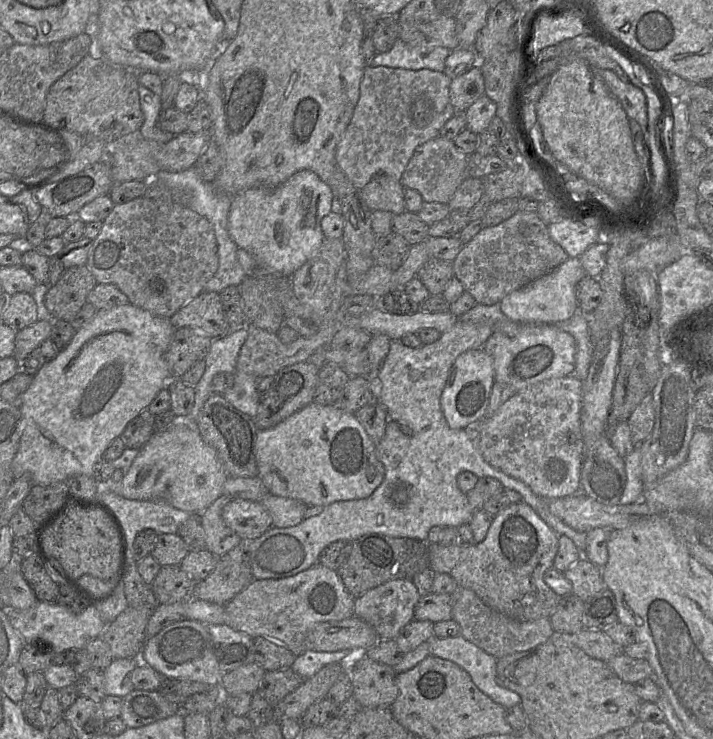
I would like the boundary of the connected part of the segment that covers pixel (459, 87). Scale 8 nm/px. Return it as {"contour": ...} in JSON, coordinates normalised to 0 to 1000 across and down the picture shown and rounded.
{"contour":[[[670,87],[633,108],[630,129],[638,153],[651,153],[679,126],[679,106]]]}

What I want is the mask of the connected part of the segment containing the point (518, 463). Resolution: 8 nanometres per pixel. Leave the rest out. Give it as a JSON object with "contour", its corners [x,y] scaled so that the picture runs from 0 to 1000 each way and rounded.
{"contour":[[[805,506],[763,513],[721,529],[689,564],[679,566],[672,574],[677,620],[689,631],[735,652],[762,675],[780,675],[812,667],[818,622],[815,540],[816,514]]]}

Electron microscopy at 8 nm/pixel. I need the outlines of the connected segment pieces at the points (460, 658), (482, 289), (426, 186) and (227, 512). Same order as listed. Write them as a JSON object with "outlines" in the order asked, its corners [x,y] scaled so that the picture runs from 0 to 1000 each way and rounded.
{"outlines":[[[[648,859],[628,863],[607,862],[603,886],[634,894],[661,915],[665,926],[693,950],[707,958],[731,953],[727,938],[697,924],[697,892],[669,876]]],[[[727,286],[696,306],[677,307],[635,352],[635,367],[669,410],[700,410],[711,398],[770,369],[798,346],[774,325],[753,287]]],[[[619,184],[610,185],[582,202],[561,246],[567,254],[588,260],[595,273],[628,276],[644,250],[655,240],[655,212],[634,189]]],[[[324,675],[311,690],[311,701],[341,732],[353,732],[381,713],[380,697],[363,678]]]]}

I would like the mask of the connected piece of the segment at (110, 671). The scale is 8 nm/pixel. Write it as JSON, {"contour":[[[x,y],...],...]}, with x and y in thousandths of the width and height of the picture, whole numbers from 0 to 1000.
{"contour":[[[158,892],[146,909],[146,931],[149,940],[174,943],[188,930],[184,923],[184,909],[194,899],[195,892]]]}

